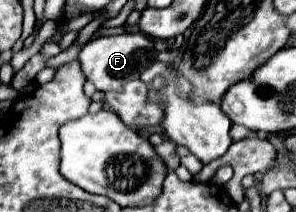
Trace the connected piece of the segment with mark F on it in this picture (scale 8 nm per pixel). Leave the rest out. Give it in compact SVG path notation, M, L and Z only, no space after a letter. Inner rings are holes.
M127 32L127 34L119 34L119 36L99 36L95 40L89 40L77 60L81 64L81 70L85 74L87 80L93 82L93 86L101 92L109 92L109 90L121 90L123 84L135 80L141 76L143 70L147 70L147 66L151 66L155 62L155 50L153 50L153 40L141 32Z

